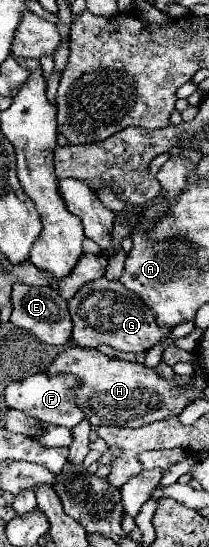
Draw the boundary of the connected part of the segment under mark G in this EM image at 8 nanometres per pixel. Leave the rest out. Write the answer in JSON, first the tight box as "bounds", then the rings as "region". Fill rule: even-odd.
{"bounds":[68,277,170,353],"region":[[[106,277],[80,287],[68,301],[68,309],[74,323],[72,341],[82,349],[98,349],[106,343],[122,353],[144,353],[170,333],[170,329],[160,329],[156,325],[152,311],[140,297],[128,293],[120,281],[108,281]]]}

